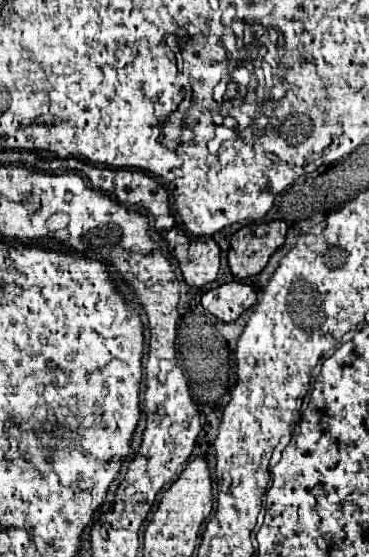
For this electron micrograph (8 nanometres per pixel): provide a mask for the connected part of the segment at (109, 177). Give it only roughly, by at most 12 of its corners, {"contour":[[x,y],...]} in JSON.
{"contour":[[86,164],[94,188],[148,208],[158,232],[174,218],[168,192],[148,174]]}

